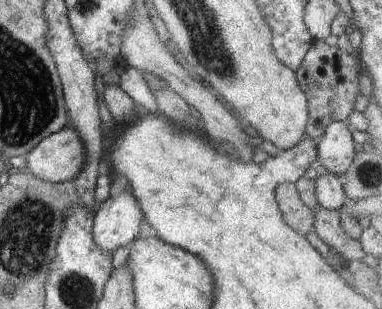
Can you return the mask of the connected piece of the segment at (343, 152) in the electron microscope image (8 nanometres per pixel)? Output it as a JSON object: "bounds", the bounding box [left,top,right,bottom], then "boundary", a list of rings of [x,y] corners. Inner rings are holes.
{"bounds":[318,121,356,176],"boundary":[[[333,121],[318,140],[319,161],[328,173],[339,176],[351,166],[356,155],[350,125]]]}

